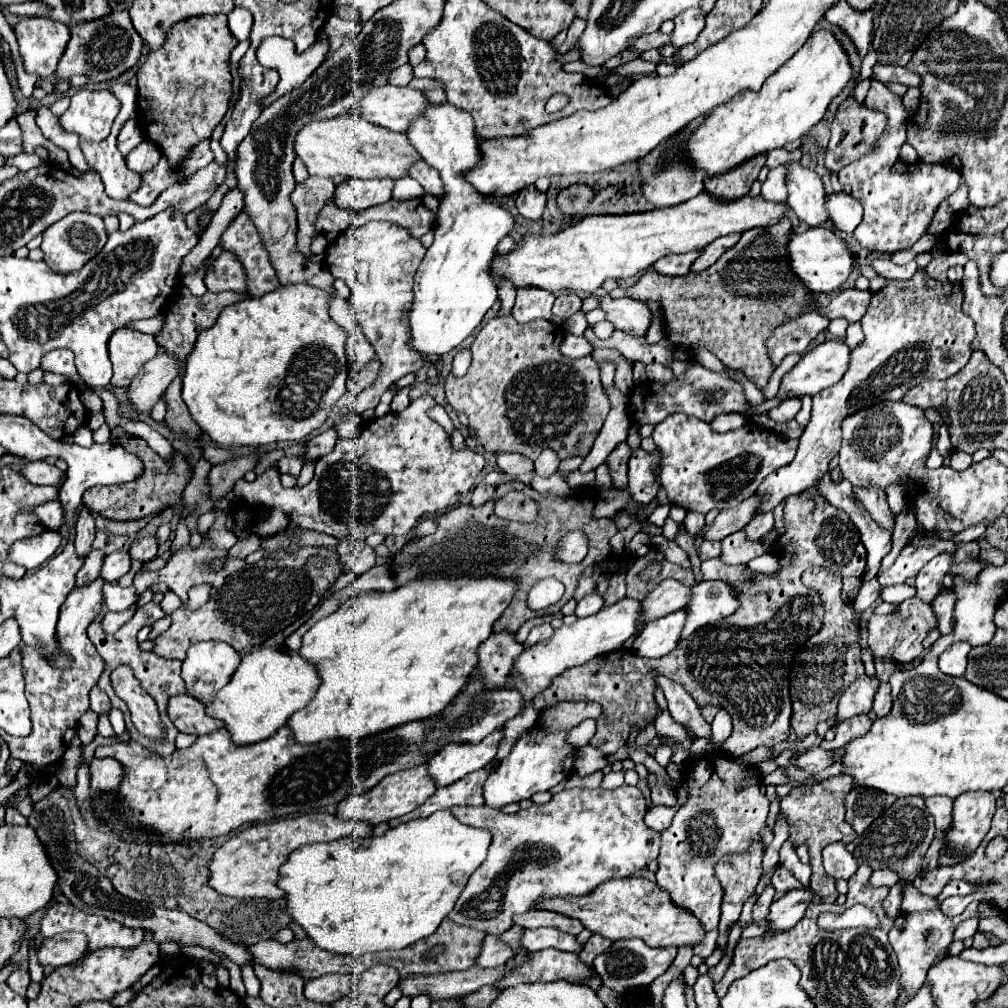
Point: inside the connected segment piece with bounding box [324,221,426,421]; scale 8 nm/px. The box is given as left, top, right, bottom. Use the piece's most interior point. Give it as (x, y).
(378, 260)

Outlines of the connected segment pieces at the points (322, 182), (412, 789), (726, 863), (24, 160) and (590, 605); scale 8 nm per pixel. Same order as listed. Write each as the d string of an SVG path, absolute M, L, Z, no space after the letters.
M312 179L298 183L292 191L292 203L296 207L298 231L296 231L296 249L304 255L310 255L310 239L314 237L314 219L324 203L334 195L336 185L332 179Z
M424 763L420 767L412 767L408 771L398 771L396 775L388 775L388 779L382 779L376 787L372 787L372 791L346 799L344 803L338 805L336 815L344 819L358 819L358 821L368 821L372 825L378 825L382 821L390 821L394 817L402 817L410 813L420 803L424 803L434 791L436 791L436 783L428 775L428 765Z
M762 843L760 847L752 847L748 855L730 855L716 863L716 877L724 883L724 903L720 917L720 937L718 945L724 947L728 941L728 925L736 923L746 899L754 893L760 873L762 873Z
M21 153L17 156L6 158L6 165L14 165L19 168L21 171L27 171L32 169L32 167L36 167L36 165L40 165L40 163L48 163L49 159L41 159L35 154L25 154Z
M584 597L582 601L578 601L576 607L576 617L588 617L598 613L602 607L602 597Z

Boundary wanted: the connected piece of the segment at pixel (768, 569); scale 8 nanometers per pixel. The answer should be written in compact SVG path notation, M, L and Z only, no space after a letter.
M766 553L764 557L756 557L756 559L750 561L750 569L756 571L756 573L766 573L766 575L770 573L770 575L772 575L772 573L778 571L778 567L780 567L780 565L778 565L776 557L772 557L770 553Z

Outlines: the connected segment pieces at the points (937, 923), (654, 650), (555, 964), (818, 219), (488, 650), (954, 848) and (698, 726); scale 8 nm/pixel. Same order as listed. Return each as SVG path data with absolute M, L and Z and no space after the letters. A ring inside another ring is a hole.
M972 901L964 909L964 913L958 915L958 917L944 917L940 908L928 911L928 913L902 913L900 917L896 917L894 927L888 933L888 939L890 939L892 949L898 955L898 963L900 963L900 971L902 971L902 983L900 983L900 987L906 989L908 995L914 997L914 993L918 991L918 987L924 983L926 973L928 973L932 961L938 955L942 955L946 951L946 947L952 943L954 927L958 923L962 923L964 919L978 917L978 905L980 905L978 901ZM916 941L920 941L920 943L916 943Z
M686 609L674 611L666 617L646 623L644 631L636 637L632 651L648 659L668 655L672 649L676 649L684 623L686 623Z
M544 949L532 955L524 967L516 967L516 971L508 971L496 987L506 989L518 983L546 983L556 979L566 979L572 983L586 983L594 977L594 969L586 965L576 953L566 953L558 949Z
M800 161L786 163L786 203L810 227L826 223L828 213L824 211L824 187L818 173L804 167Z
M506 629L492 633L490 639L480 645L478 651L480 675L484 675L488 683L496 683L496 687L504 687L508 683L514 661L522 651L524 645L514 639L514 633Z
M962 793L954 799L952 825L944 833L944 845L940 855L952 857L956 863L964 863L974 855L980 841L990 829L992 815L996 811L996 797L992 793Z
M656 675L656 685L664 691L668 701L668 711L676 723L680 723L684 729L694 733L696 737L708 737L710 739L710 725L704 721L698 703L692 699L692 695L676 681Z

